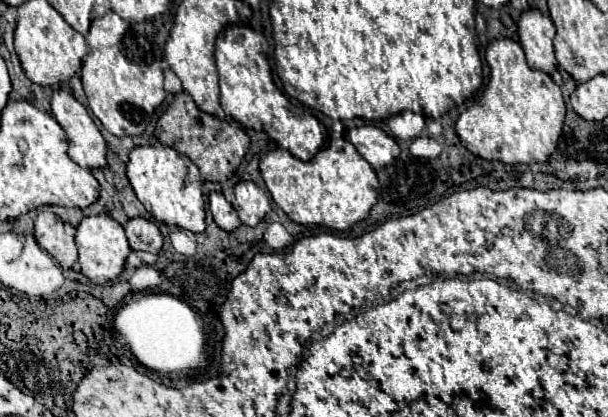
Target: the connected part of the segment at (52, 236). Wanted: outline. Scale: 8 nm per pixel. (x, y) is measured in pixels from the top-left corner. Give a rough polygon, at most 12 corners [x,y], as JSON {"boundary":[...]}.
{"boundary":[[39,212],[35,240],[61,268],[77,262],[75,238],[53,212]]}

